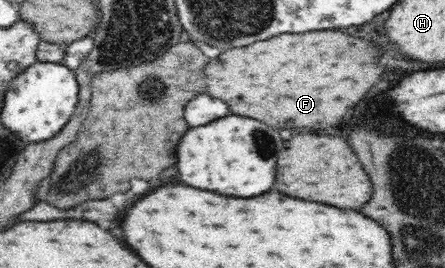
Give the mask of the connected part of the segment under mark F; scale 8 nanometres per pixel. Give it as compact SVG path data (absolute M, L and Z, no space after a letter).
M308 32L308 34L280 34L276 38L255 42L248 46L221 51L218 58L204 66L204 90L211 98L224 100L232 114L256 118L276 130L284 128L332 128L346 112L356 106L364 94L380 80L382 68L376 64L376 48L372 42L346 36L342 32Z

